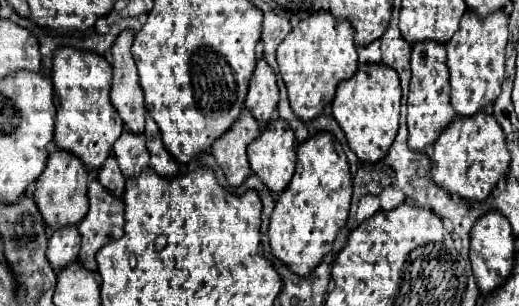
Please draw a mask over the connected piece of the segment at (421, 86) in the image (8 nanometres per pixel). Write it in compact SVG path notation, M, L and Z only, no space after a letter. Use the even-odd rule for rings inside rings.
M420 42L412 46L412 80L408 96L408 148L426 152L438 136L454 122L456 112L450 104L450 84L448 84L448 66L446 50L438 42Z

